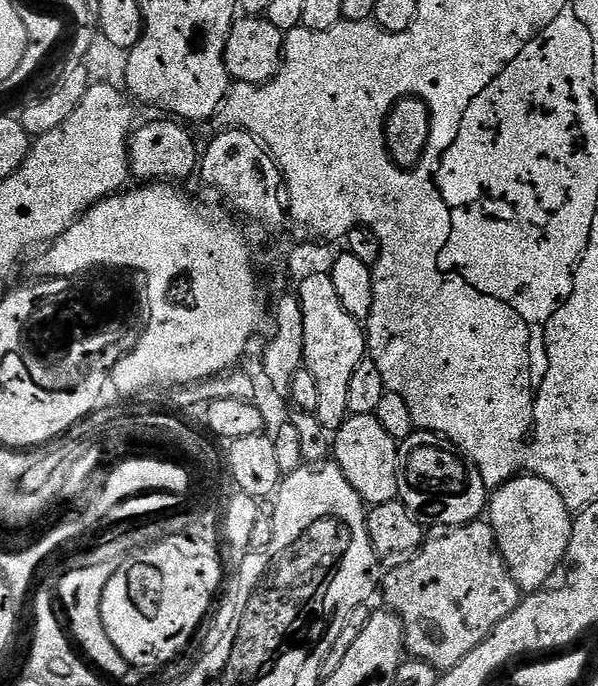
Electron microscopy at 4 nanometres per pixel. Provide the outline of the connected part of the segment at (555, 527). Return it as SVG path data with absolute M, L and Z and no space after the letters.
M521 474L491 493L486 520L492 525L496 547L517 589L524 594L539 593L547 585L544 583L555 574L556 567L558 572L565 563L572 537L573 517L558 490L542 478Z

